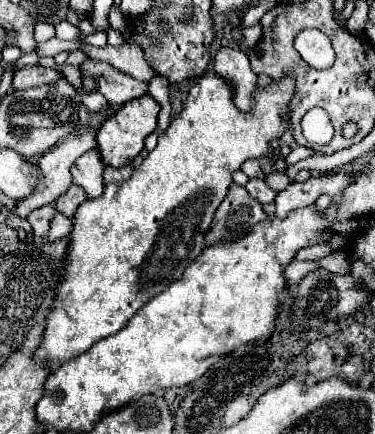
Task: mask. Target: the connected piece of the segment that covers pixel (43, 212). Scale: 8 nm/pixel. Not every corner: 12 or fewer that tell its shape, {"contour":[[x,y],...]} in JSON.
{"contour":[[53,203],[29,213],[37,237],[47,235],[57,209]]}

